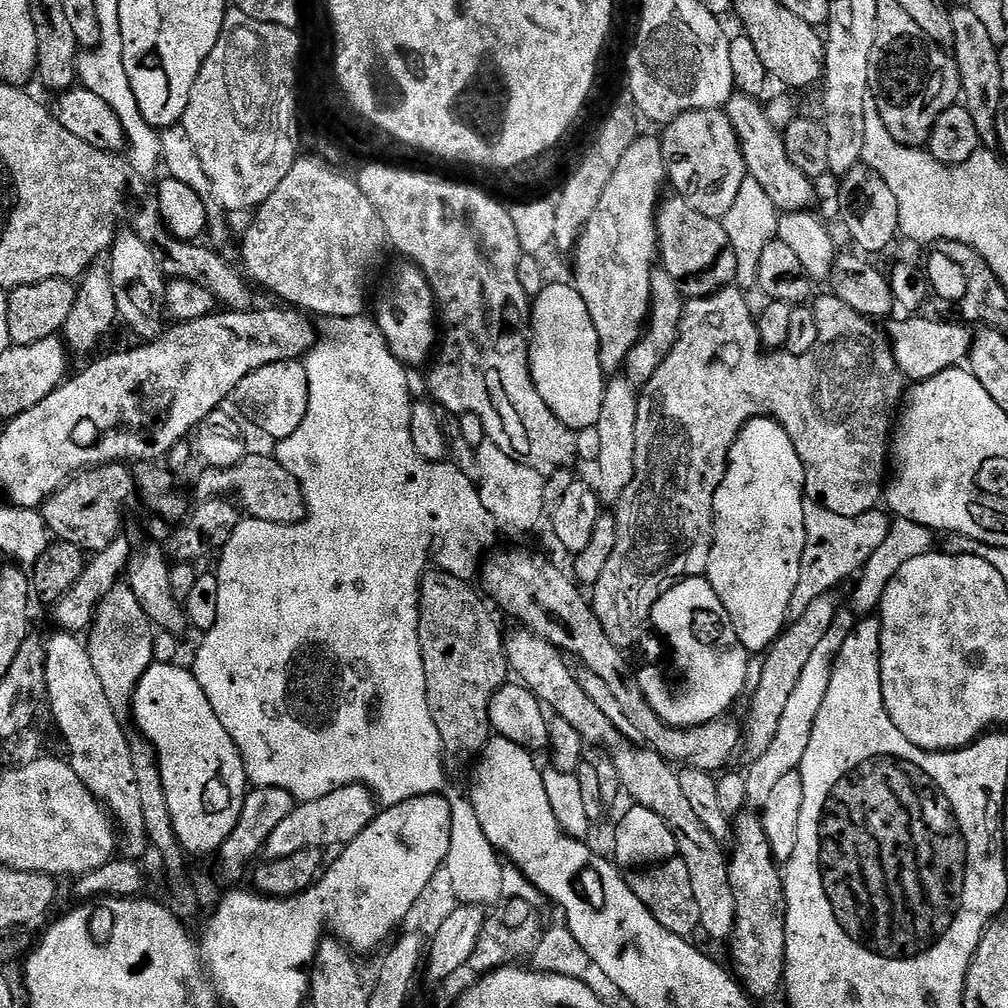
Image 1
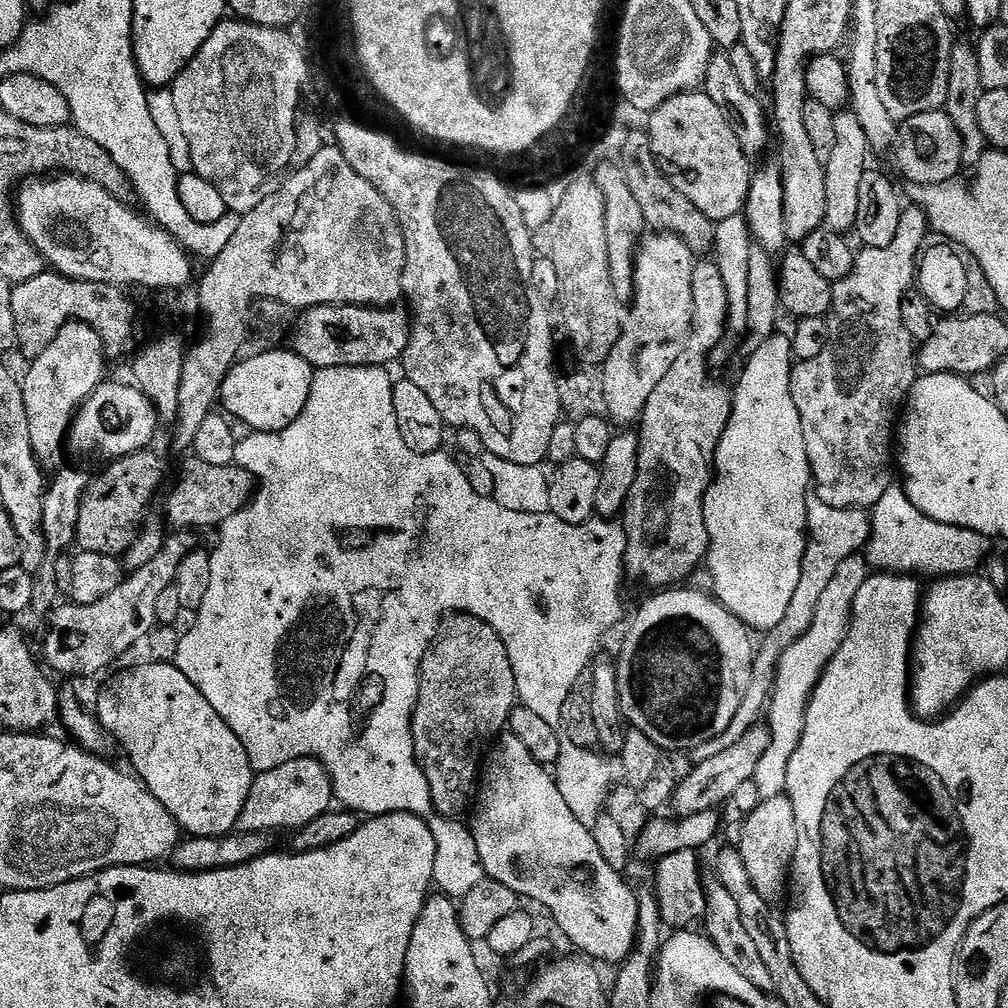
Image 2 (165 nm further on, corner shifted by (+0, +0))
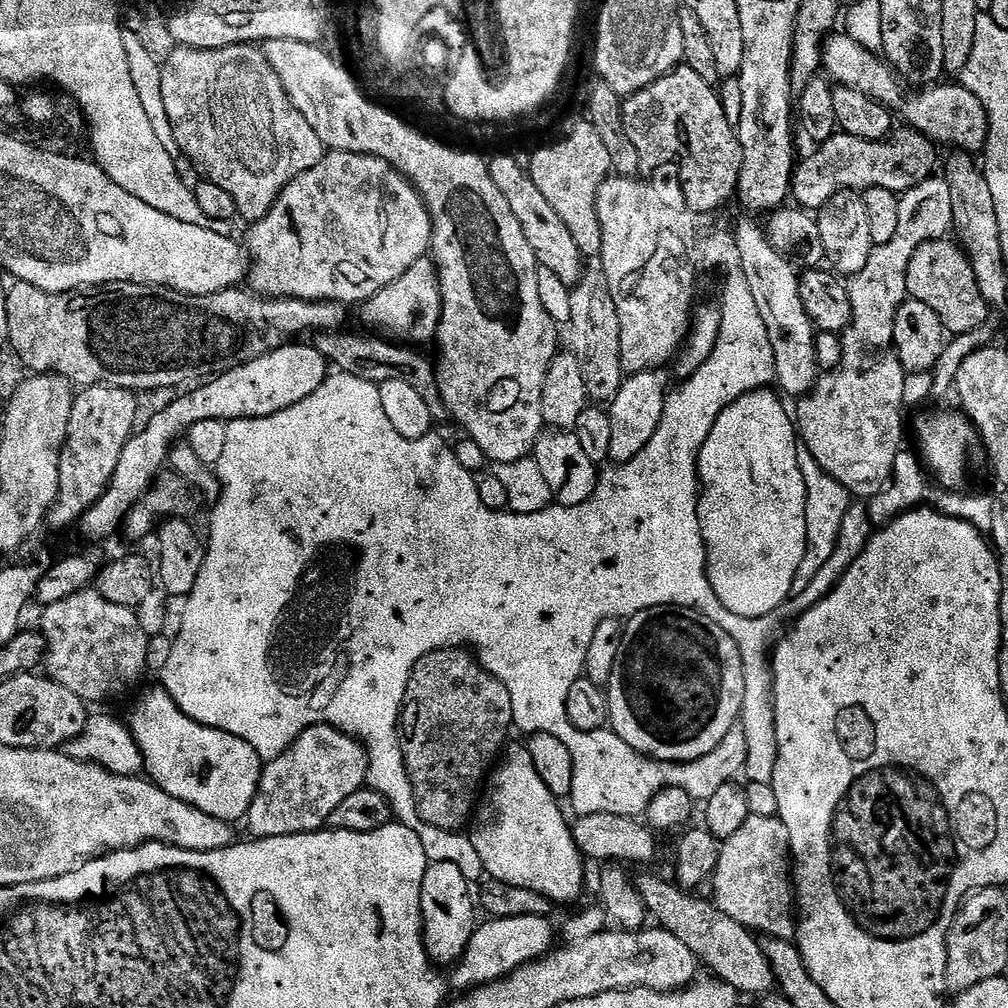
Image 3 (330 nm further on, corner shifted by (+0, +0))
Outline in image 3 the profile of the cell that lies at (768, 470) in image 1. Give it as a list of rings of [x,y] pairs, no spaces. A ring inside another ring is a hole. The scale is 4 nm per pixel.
[[[751,392],[726,406],[718,414],[699,459],[700,533],[708,551],[708,581],[726,610],[746,618],[765,616],[788,603],[794,574],[806,554],[806,484],[798,470],[798,428],[789,409],[784,409],[785,401],[773,392]]]

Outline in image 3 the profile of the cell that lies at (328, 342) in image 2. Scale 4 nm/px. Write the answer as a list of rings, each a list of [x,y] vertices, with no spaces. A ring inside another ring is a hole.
[[[428,258],[414,262],[414,266],[410,266],[402,278],[394,278],[390,286],[378,290],[378,294],[368,299],[359,312],[393,341],[408,346],[422,346],[418,344],[435,341],[440,325],[440,276],[436,273],[435,264]]]

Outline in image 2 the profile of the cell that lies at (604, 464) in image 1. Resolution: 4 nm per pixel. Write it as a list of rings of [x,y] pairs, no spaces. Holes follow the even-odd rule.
[[[668,232],[648,234],[639,241],[634,261],[634,295],[630,301],[632,309],[629,312],[627,309],[623,317],[620,337],[614,350],[610,350],[605,358],[602,365],[604,374],[599,377],[605,391],[606,416],[613,425],[632,426],[639,421],[646,410],[646,402],[650,402],[650,394],[654,394],[654,386],[658,386],[658,382],[670,374],[670,366],[674,366],[678,354],[682,354],[692,329],[692,275],[696,265],[694,253]]]

